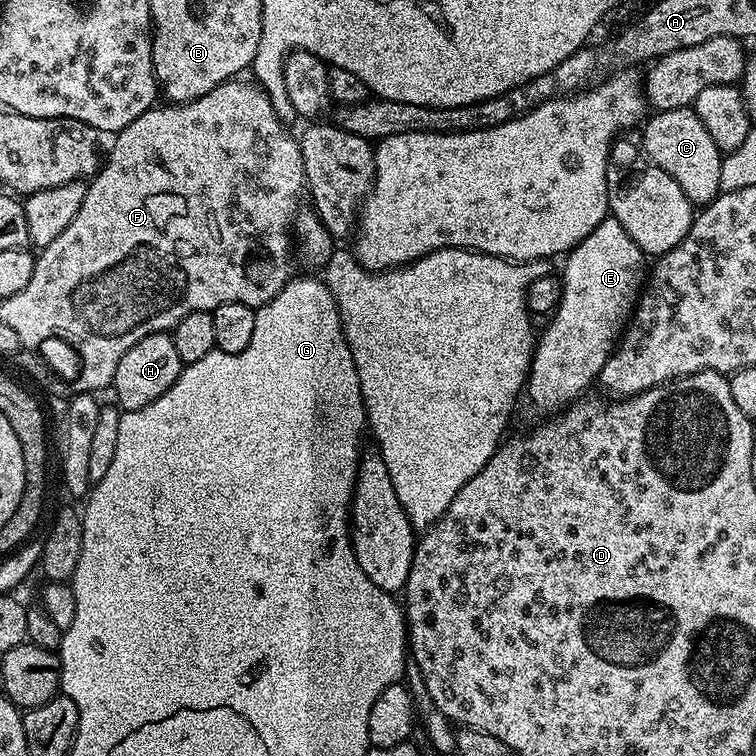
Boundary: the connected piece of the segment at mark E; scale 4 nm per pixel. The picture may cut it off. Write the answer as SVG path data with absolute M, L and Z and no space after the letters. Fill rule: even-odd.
M611 218L604 219L578 247L567 253L564 262L556 311L535 341L526 385L526 396L532 399L534 407L548 412L544 414L563 410L587 393L584 391L599 377L602 366L615 352L646 283L644 251Z

